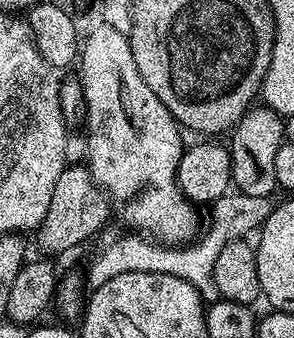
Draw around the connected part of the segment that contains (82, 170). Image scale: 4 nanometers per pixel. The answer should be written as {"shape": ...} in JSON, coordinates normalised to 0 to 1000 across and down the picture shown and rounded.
{"shape":[[[221,488],[197,544],[184,544],[184,580],[170,580],[170,615],[156,615],[150,660],[119,683],[122,716],[163,751],[218,751],[282,716],[299,716],[374,648],[374,601],[354,559],[313,530],[296,488]]]}

